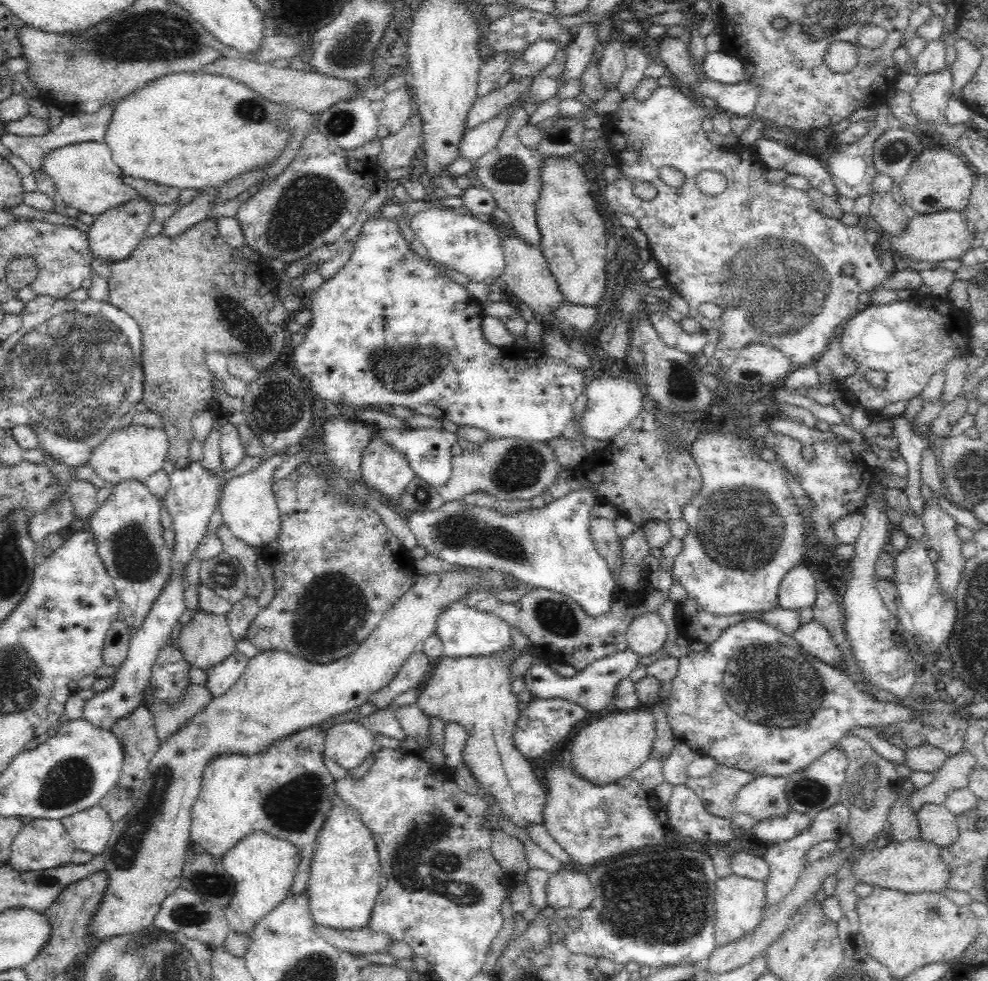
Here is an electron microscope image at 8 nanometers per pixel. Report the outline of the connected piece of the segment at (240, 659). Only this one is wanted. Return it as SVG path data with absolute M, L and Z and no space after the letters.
M237 650L232 652L228 658L220 660L218 664L212 664L206 668L205 688L210 692L212 698L218 698L228 692L242 676L248 664L248 657Z

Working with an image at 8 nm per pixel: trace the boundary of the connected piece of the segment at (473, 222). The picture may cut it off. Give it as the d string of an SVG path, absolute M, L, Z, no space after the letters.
M424 210L408 220L410 230L420 240L434 263L444 264L465 274L469 282L484 282L490 276L499 277L505 269L505 256L496 228L480 217L462 216L451 210Z

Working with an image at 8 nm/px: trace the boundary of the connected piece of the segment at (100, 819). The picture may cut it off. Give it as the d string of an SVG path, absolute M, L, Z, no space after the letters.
M99 804L65 816L61 822L75 847L90 852L93 856L105 851L114 824Z

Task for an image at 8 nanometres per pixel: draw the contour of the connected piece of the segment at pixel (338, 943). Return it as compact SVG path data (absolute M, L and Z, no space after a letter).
M312 922L312 929L338 950L354 955L386 952L388 950L388 942L391 940L390 936L374 932L367 926L350 928L350 930L338 930L328 925L322 926Z

